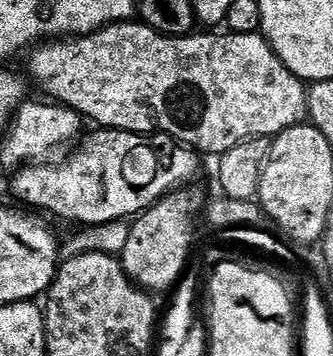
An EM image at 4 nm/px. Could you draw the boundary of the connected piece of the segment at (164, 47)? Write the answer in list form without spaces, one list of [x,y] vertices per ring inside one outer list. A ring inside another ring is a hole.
[[[129,20],[127,22],[114,22],[111,26],[104,26],[100,30],[94,30],[90,34],[83,36],[72,36],[67,40],[48,40],[37,45],[31,51],[32,59],[28,62],[28,70],[32,73],[32,78],[49,94],[49,99],[63,104],[78,111],[81,116],[93,118],[97,127],[106,130],[128,130],[131,134],[149,136],[148,134],[169,134],[172,138],[177,138],[177,143],[191,148],[201,155],[213,154],[219,156],[225,154],[230,148],[234,148],[239,142],[244,142],[248,138],[266,138],[281,134],[283,130],[288,130],[292,126],[301,125],[308,118],[308,91],[305,83],[272,50],[263,33],[234,34],[223,32],[204,32],[200,34],[193,32],[187,36],[169,36],[160,34],[153,26],[146,26],[139,20]]]

